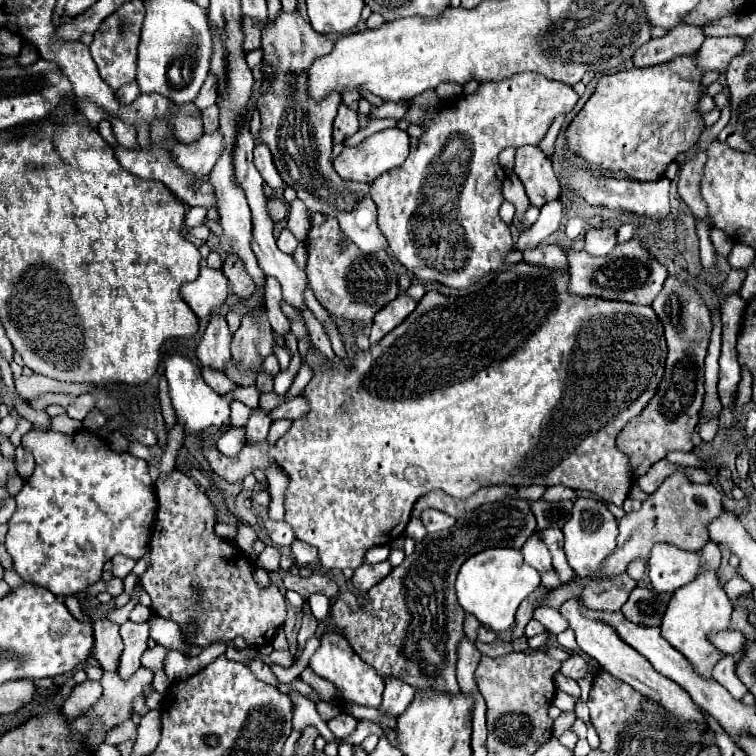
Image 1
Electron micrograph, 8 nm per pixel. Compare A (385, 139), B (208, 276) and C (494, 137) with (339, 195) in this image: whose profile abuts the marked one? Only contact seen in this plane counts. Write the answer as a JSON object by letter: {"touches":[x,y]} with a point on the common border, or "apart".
{"A":{"touches":[346,179]},"B":"apart","C":{"touches":[376,218]}}

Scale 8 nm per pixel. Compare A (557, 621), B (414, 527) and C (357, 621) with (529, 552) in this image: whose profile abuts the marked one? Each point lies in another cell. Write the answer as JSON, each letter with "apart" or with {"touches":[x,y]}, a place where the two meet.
{"A":"apart","B":"apart","C":{"touches":[527,539]}}

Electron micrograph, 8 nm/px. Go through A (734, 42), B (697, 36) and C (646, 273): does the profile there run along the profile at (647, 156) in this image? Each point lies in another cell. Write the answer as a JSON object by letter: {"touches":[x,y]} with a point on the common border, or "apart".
{"A":{"touches":[697,65]},"B":{"touches":[661,63]},"C":"apart"}

